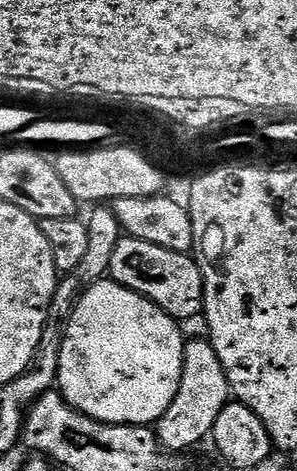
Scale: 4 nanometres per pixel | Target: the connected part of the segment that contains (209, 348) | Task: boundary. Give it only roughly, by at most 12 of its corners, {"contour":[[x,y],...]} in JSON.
{"contour":[[191,338],[176,397],[156,424],[167,452],[205,439],[231,399],[224,365]]}

